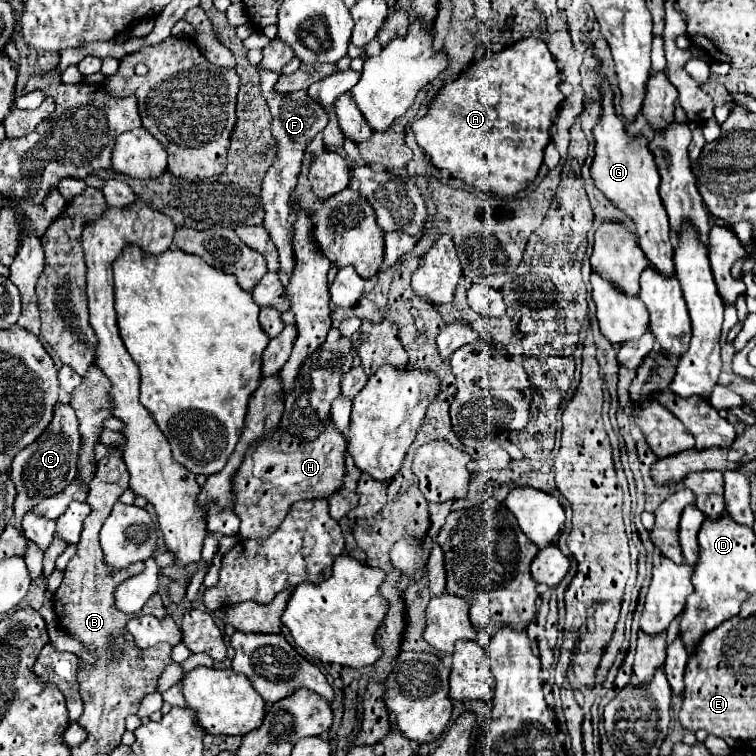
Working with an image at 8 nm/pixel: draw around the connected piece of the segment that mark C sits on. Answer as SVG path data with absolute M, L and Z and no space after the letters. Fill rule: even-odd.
M56 404L54 418L46 432L36 440L36 444L30 444L22 452L16 454L12 462L10 478L16 486L16 500L14 500L14 526L22 532L20 518L24 512L34 508L40 500L54 496L62 492L74 478L76 478L76 460L80 454L80 436L78 436L78 418L72 412L70 406Z

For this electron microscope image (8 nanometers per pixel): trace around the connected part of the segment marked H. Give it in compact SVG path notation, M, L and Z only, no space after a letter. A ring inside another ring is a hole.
M330 422L326 430L312 442L300 442L298 438L280 432L280 428L264 438L260 444L246 452L244 464L234 474L234 514L240 518L240 538L266 538L270 536L290 506L298 500L328 498L342 486L344 478L344 452L346 438ZM260 446L260 456L258 456Z

